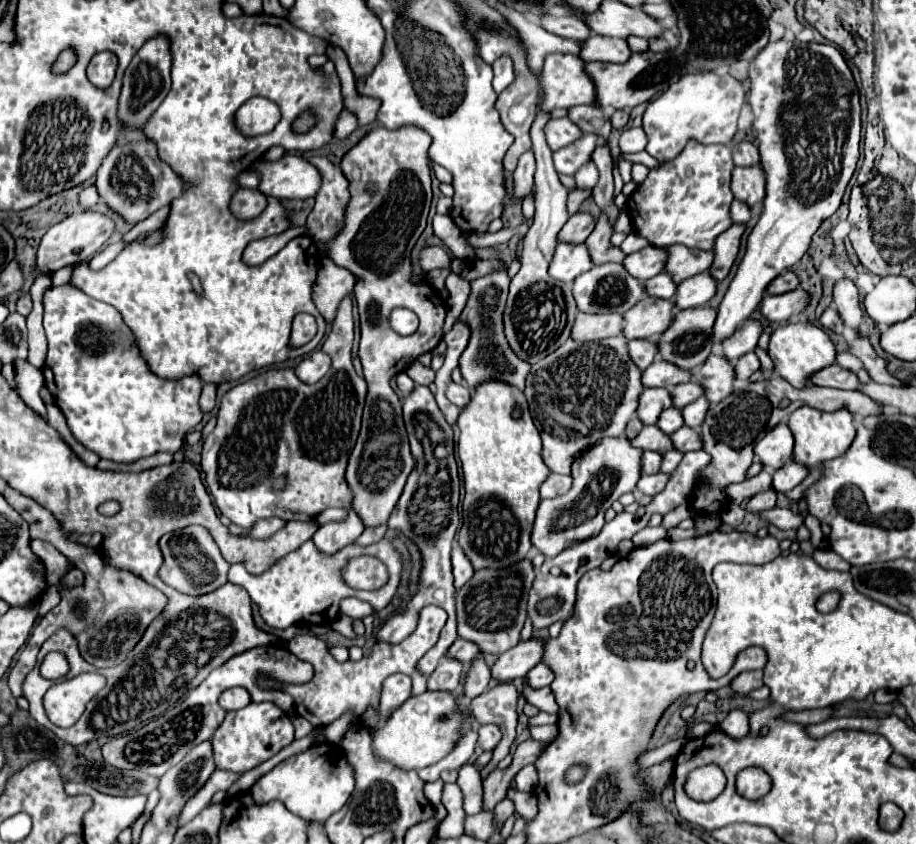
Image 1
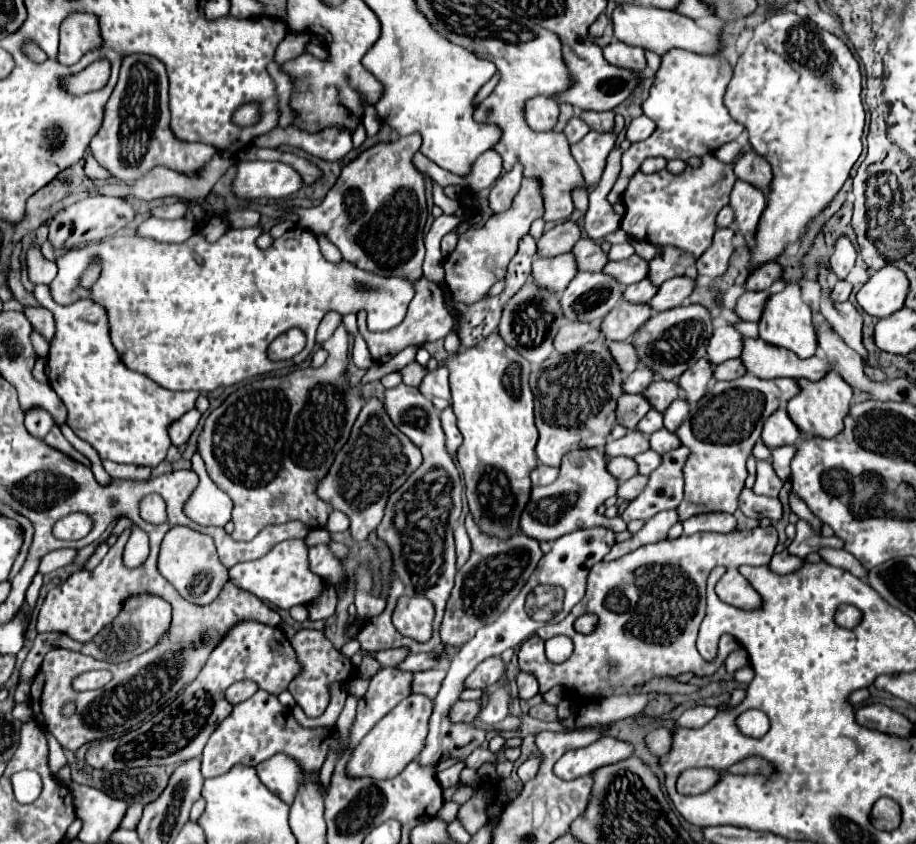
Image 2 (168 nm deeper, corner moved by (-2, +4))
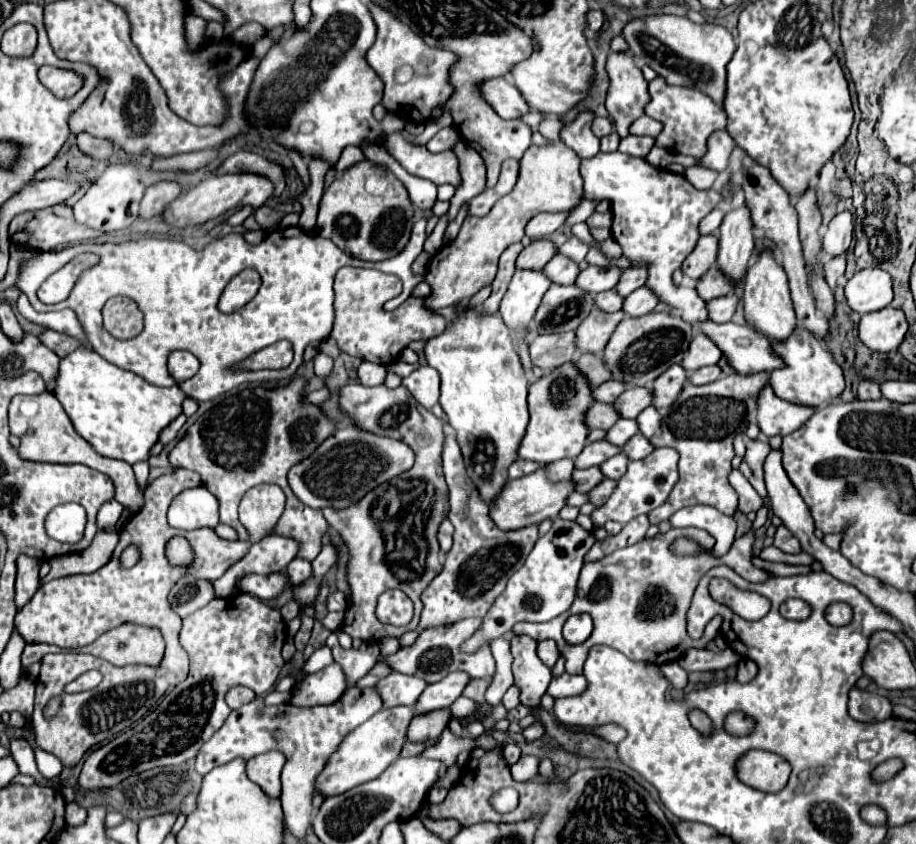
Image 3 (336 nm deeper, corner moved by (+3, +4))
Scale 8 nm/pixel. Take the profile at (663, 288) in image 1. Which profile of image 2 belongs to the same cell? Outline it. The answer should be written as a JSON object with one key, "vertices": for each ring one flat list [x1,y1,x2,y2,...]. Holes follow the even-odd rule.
{"vertices":[[646,277,646,279,642,279,642,281,626,287,624,299,632,301,632,303,648,303,656,293,658,293,658,287]]}

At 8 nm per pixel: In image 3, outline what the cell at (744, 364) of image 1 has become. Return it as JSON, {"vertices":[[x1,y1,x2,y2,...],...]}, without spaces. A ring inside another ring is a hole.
{"vertices":[[711,365,711,367,701,367,693,373,689,373,689,379,687,383,691,385,707,385,707,383,713,383,721,377,721,369,717,365]]}

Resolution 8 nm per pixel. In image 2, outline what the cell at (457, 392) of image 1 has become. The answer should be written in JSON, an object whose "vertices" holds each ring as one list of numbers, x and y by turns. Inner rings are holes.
{"vertices":[[440,365,436,371,430,371,422,385,420,385,420,391,426,395,426,397,442,397,442,399,448,399,450,401,450,383,448,383,448,369,444,365]]}

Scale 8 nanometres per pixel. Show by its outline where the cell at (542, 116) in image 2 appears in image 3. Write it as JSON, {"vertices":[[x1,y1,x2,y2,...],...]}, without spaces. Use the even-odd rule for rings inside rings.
{"vertices":[[495,77,479,85,479,95,493,107,493,111,503,119,519,119,529,111,521,93,511,83,509,77]]}

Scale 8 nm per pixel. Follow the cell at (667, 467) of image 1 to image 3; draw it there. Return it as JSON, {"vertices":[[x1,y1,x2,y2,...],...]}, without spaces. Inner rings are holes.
{"vertices":[[617,453,617,455,613,455,611,459,603,461,603,463,599,465,599,469,601,469,601,473,603,473,605,477,617,479,617,477,621,477,621,473,625,473,627,461,629,461,629,459,627,459,623,453]]}

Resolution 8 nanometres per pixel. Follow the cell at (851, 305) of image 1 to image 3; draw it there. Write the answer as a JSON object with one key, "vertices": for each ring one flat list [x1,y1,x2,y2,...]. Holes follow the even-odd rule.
{"vertices":[[839,211,831,223,829,229,823,237,823,251,829,257,835,257,837,253,845,253,851,245,853,239,853,215,851,211]]}

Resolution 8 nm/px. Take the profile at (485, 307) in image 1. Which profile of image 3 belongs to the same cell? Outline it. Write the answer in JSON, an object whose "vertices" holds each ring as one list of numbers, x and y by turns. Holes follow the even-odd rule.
{"vertices":[[545,117,537,131,541,131,543,137,549,137,553,143,547,147,531,145,525,155,521,157,521,171,519,181,515,189,499,199,493,209,483,217,467,217,459,229,459,235,443,245,429,261,423,281,429,283,431,295,425,297,427,309,439,309,449,307,457,301,463,301,467,297,473,297,481,287,489,285,497,273,497,261,501,253,507,249,507,245,521,241,525,223,543,211,559,213,559,211,571,211,583,195,583,179,579,175,579,163,581,159,577,153,573,153,567,145,559,141,561,121,559,117]]}

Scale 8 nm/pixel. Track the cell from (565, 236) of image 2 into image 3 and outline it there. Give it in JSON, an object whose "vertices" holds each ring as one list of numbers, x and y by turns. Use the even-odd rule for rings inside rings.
{"vertices":[[533,241,529,247,525,247,519,257,517,257,517,269,543,269,543,265,549,261,549,257,553,257,557,251,557,247,551,241]]}

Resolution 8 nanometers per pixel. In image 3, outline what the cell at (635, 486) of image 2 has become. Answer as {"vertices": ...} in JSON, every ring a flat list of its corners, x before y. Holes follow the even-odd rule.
{"vertices":[[603,479,597,487,593,487,587,495,589,495,589,503,593,505,603,505,607,499,609,499,609,493,613,493,613,485,615,481,609,481,609,479]]}

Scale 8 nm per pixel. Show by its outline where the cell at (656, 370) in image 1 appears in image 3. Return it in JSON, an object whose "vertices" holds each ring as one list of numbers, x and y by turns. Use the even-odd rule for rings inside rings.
{"vertices":[[605,381,597,389,593,389,593,399,599,403,613,403,621,395,621,389,625,389,621,381]]}

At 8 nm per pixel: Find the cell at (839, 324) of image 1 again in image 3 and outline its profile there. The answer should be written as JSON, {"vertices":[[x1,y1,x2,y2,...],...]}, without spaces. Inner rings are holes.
{"vertices":[[839,255,839,257,831,257,825,261,823,265,823,273,825,273,825,281,829,283,829,287,835,285,835,281,845,273,845,255]]}

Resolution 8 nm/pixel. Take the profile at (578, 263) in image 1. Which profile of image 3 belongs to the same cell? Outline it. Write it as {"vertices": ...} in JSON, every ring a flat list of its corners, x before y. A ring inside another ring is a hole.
{"vertices":[[515,271,499,307,505,325,515,335,519,357,527,373,533,369,527,349,527,335,531,329,529,323,537,311,537,305,541,303,545,289,549,289,549,281,541,277,541,271]]}

